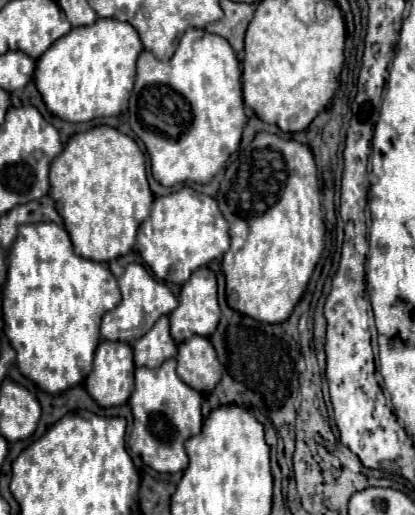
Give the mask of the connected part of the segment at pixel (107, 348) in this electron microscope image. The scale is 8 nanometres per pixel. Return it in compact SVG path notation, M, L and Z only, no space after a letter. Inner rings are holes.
M102 340L94 354L94 368L86 378L88 394L104 408L126 404L132 392L134 368L130 344Z

